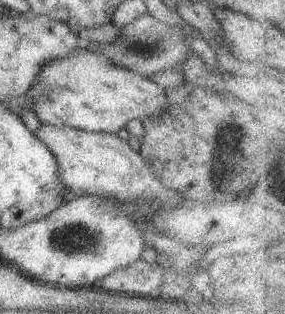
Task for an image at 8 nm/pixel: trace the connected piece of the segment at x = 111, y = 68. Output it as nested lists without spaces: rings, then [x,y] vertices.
[[[83,45],[72,49],[66,57],[47,62],[37,74],[37,81],[27,90],[33,101],[33,111],[41,124],[69,126],[95,133],[118,133],[127,124],[140,123],[144,117],[164,117],[167,114],[165,90],[154,81],[133,70],[115,65],[101,52],[86,49]]]

